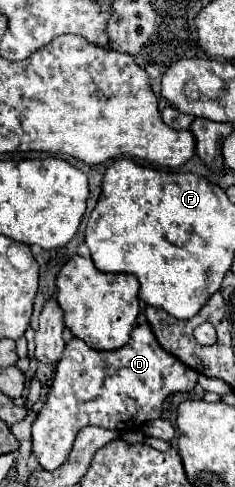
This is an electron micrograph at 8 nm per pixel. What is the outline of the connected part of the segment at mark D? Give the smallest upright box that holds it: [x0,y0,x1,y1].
[33,323,199,469]

